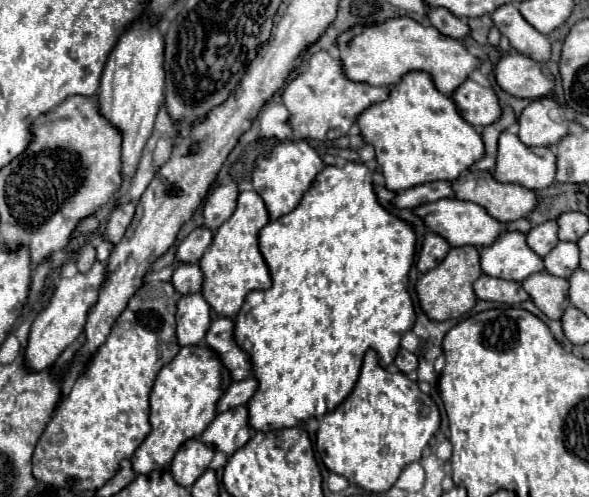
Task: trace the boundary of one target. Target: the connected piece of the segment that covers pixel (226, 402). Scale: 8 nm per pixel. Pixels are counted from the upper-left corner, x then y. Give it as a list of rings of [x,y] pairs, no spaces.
[[[247,377],[243,381],[235,381],[231,383],[231,387],[225,391],[225,395],[217,401],[217,411],[223,413],[223,411],[229,411],[233,407],[239,407],[239,405],[245,405],[253,393],[257,389],[257,381],[255,377]]]

